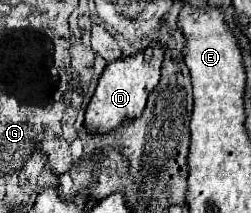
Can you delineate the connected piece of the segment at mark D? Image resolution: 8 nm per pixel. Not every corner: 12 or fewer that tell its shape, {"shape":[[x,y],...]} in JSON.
{"shape":[[163,50],[115,60],[87,106],[93,136],[137,120]]}

